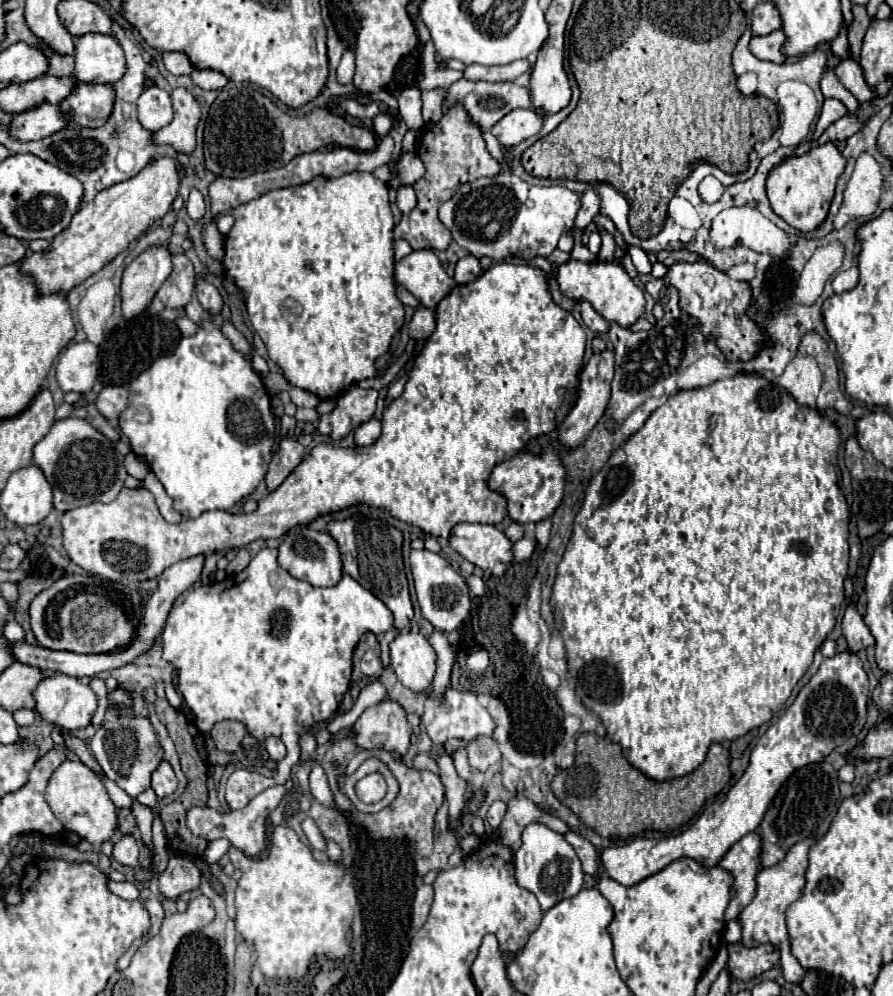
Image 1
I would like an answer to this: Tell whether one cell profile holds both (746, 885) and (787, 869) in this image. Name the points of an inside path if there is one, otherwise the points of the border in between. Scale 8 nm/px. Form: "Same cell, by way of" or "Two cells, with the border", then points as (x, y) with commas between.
Two cells, with the border (739, 919), (743, 908), (746, 908), (756, 895), (756, 878), (761, 867)

